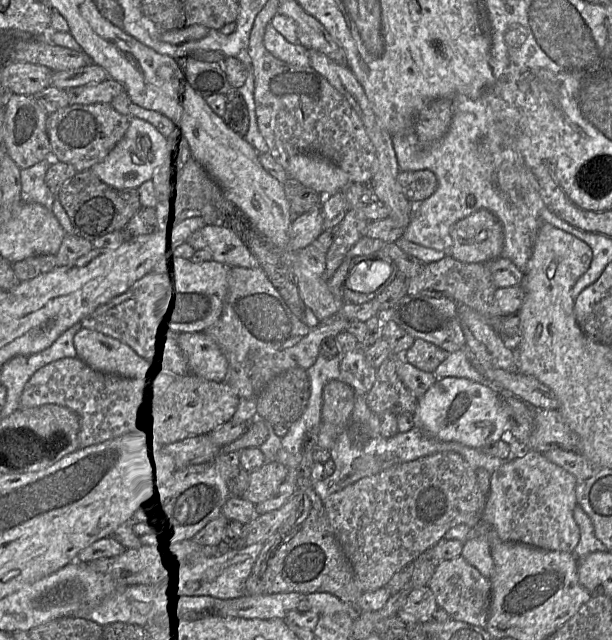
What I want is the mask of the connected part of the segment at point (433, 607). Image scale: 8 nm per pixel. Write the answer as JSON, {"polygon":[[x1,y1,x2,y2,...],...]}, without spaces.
{"polygon":[[429,586,411,589,403,607,397,615,403,620,425,623,431,621,438,609,434,593]]}

